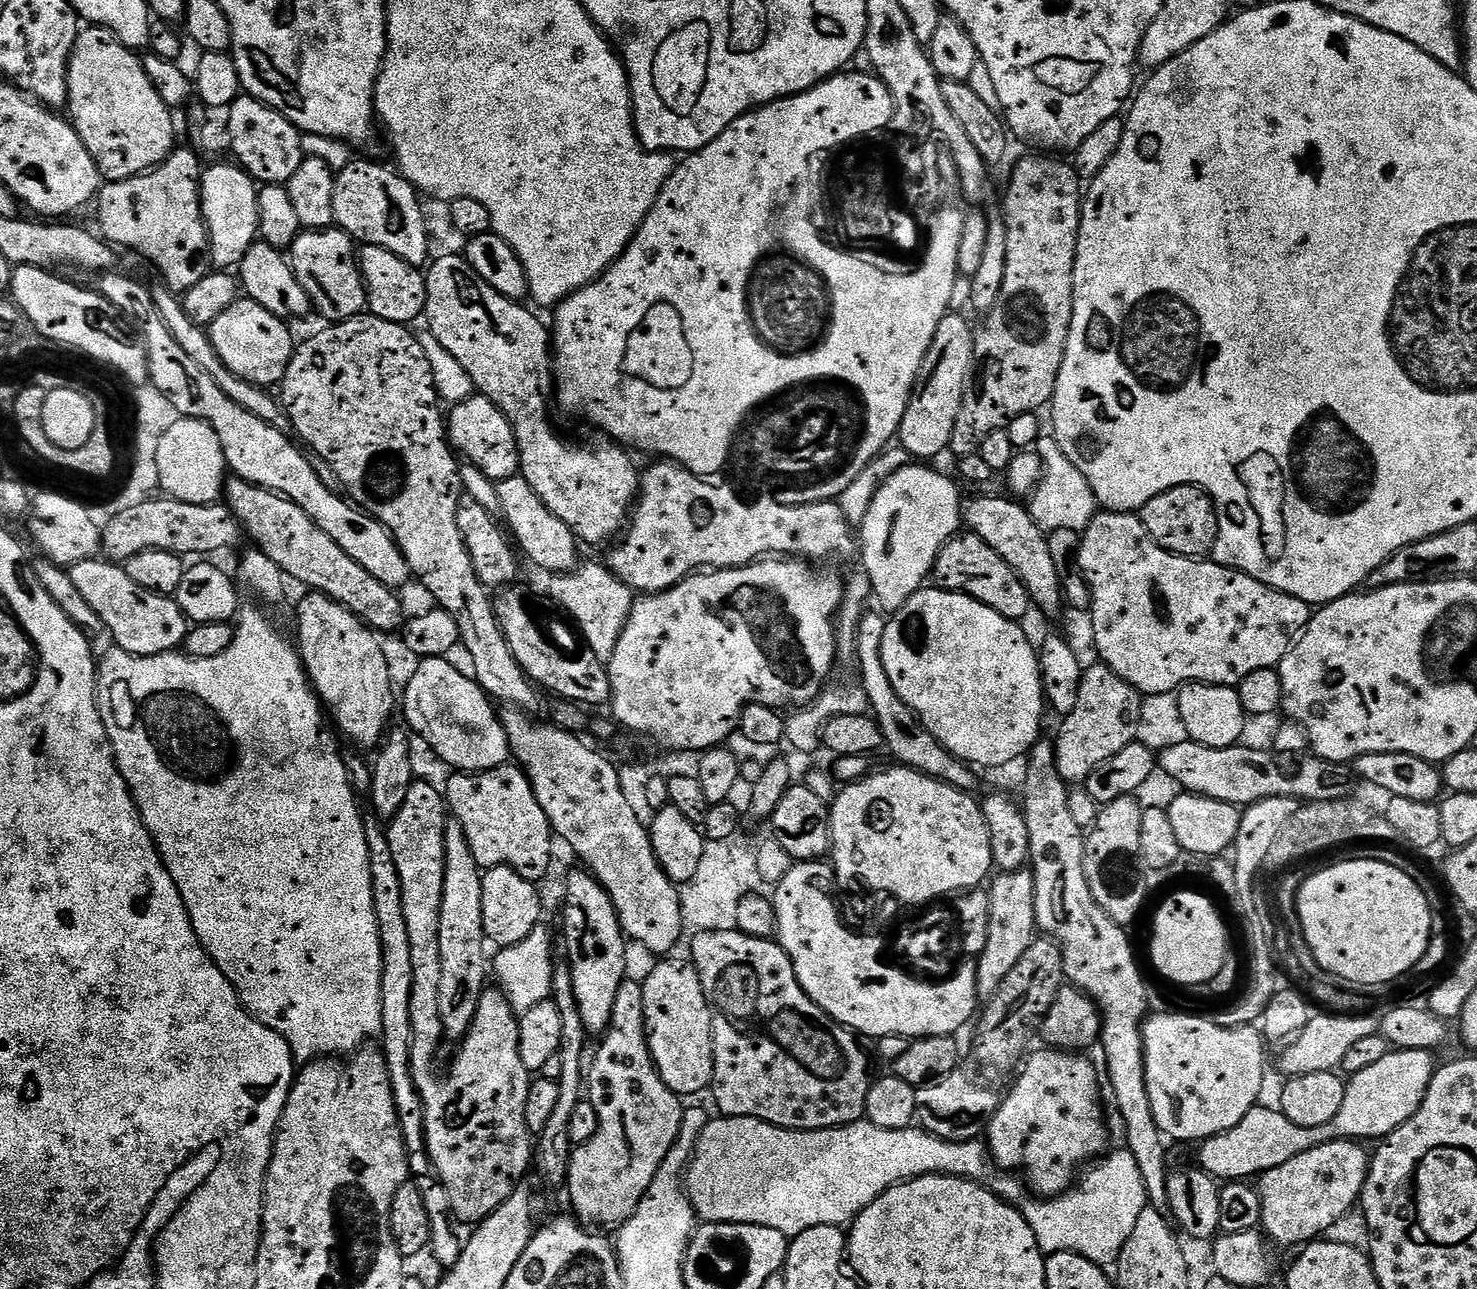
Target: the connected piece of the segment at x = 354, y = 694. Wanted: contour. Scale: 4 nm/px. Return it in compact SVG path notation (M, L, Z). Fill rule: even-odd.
M309 591L308 597L301 602L296 608L296 636L298 641L298 651L300 654L300 661L304 663L304 671L308 673L309 681L323 707L326 709L327 715L357 744L360 748L369 748L369 750L375 749L377 745L383 741L386 733L389 731L390 725L388 725L388 719L392 716L392 711L397 711L398 708L398 696L392 693L392 668L388 665L388 656L384 653L384 648L380 645L381 637L377 633L373 632L368 625L361 622L359 616L355 616L348 608L344 608L336 600L331 600L329 596L323 596L321 592Z

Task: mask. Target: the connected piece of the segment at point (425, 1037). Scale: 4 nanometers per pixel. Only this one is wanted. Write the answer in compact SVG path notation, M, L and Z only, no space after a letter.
M417 779L410 786L410 794L406 794L406 802L402 802L402 810L398 810L398 814L387 825L388 841L390 842L390 851L394 854L394 863L398 866L398 878L402 878L402 907L406 913L406 927L410 933L410 950L412 951L414 965L414 990L410 998L410 1018L414 1026L414 1038L412 1039L412 1077L416 1083L416 1089L420 1091L420 1097L424 1103L426 1110L426 1146L428 1147L428 1157L432 1160L435 1179L446 1190L446 1194L450 1194L450 1206L452 1207L452 1215L457 1221L460 1220L467 1226L475 1226L484 1220L490 1214L494 1214L494 1210L498 1210L498 1206L502 1206L502 1202L506 1202L506 1198L510 1198L510 1194L514 1194L516 1189L521 1187L523 1178L534 1164L534 1136L529 1132L526 1126L526 1094L528 1093L528 1085L530 1083L530 1074L526 1070L526 1066L522 1066L522 1054L518 1054L518 1034L520 1033L520 1021L518 1014L512 1008L507 996L499 990L485 991L482 1002L478 1006L478 1014L474 1014L474 1022L470 1026L470 1030L465 1034L463 1040L459 1041L456 1052L456 1057L452 1060L452 1069L449 1070L448 1076L440 1076L440 1072L436 1069L436 1055L440 1052L440 1040L445 1039L444 1027L440 1021L438 1014L438 982L440 981L440 955L438 954L438 918L440 917L440 907L442 906L442 882L444 881L444 825L446 823L446 796L443 791L440 792L432 784L427 784L426 781Z

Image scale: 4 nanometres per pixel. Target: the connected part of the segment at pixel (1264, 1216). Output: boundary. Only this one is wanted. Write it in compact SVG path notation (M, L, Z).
M1333 1138L1259 1176L1260 1222L1273 1245L1281 1244L1284 1248L1307 1245L1331 1233L1328 1231L1351 1208L1357 1207L1370 1165L1370 1152L1364 1148L1367 1147L1363 1143L1351 1138Z

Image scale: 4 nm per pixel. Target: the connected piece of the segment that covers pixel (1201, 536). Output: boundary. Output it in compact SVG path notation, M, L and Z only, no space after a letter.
M1192 484L1167 488L1140 509L1139 518L1160 546L1177 556L1201 559L1215 551L1218 536L1217 510L1207 492Z

